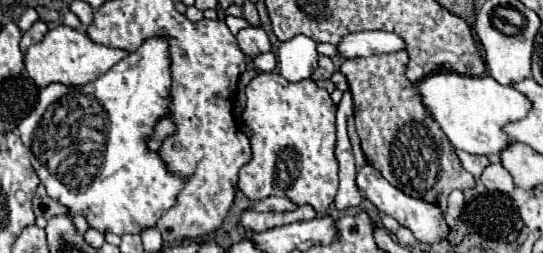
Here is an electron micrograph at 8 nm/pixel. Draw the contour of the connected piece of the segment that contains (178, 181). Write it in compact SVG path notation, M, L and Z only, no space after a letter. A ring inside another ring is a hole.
M156 35L146 39L138 51L116 63L94 83L80 87L50 83L40 91L36 109L18 123L18 131L46 193L68 207L70 217L84 215L88 225L100 233L140 235L144 229L156 227L158 219L176 205L176 195L188 179L172 175L160 153L148 149L150 131L170 111L170 85L170 43L166 35Z

